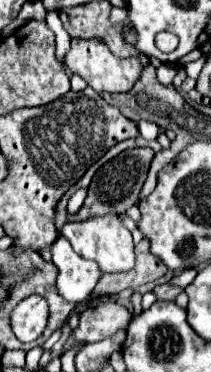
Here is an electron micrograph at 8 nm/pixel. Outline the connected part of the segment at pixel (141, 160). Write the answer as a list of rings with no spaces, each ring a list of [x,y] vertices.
[[[142,147],[142,149],[128,149],[120,155],[116,155],[106,165],[102,165],[96,171],[96,175],[88,187],[88,197],[86,197],[84,205],[80,207],[78,213],[74,213],[74,215],[68,213],[68,221],[86,221],[90,217],[100,217],[100,215],[108,215],[108,213],[124,215],[132,205],[138,205],[140,189],[146,181],[152,159],[154,159],[154,151]]]

